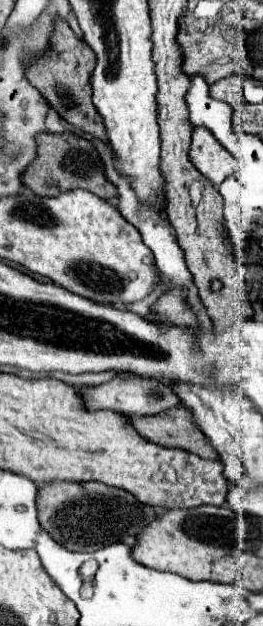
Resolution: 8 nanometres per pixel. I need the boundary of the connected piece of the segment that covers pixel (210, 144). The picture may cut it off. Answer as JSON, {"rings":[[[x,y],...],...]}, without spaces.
{"rings":[[[206,128],[194,130],[188,158],[196,166],[196,170],[214,186],[220,186],[240,166],[236,158],[232,158],[232,154],[222,148]]]}

